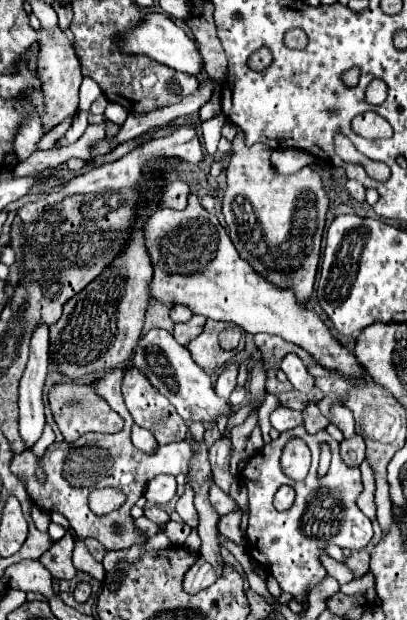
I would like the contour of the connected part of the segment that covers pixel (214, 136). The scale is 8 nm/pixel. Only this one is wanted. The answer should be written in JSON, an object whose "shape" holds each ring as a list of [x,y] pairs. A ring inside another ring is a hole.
{"shape":[[[219,113],[217,117],[213,117],[213,119],[209,119],[209,121],[205,121],[205,123],[201,125],[205,151],[207,151],[207,155],[211,155],[211,157],[217,153],[217,143],[219,143],[219,139],[221,139],[221,127],[223,127],[225,121],[227,121],[227,119],[223,117],[223,113]]]}

